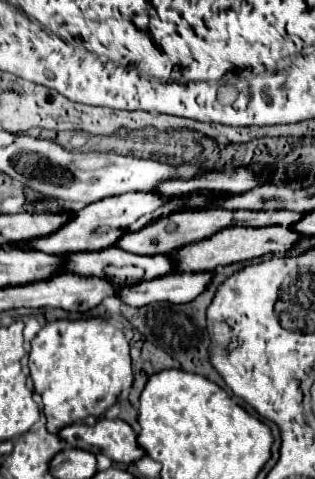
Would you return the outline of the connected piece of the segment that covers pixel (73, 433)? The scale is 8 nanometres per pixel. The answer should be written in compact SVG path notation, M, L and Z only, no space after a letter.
M99 419L95 425L73 423L59 431L59 437L65 439L71 447L105 453L117 463L133 463L145 455L145 451L135 441L135 431L129 423L121 419Z

